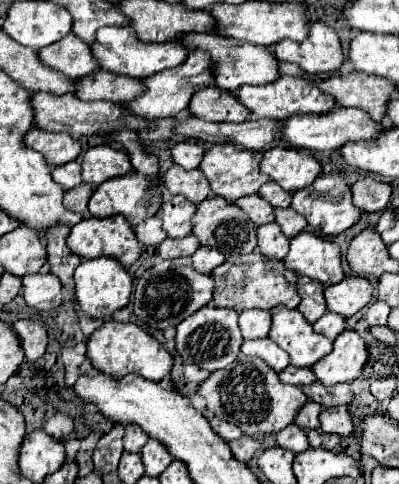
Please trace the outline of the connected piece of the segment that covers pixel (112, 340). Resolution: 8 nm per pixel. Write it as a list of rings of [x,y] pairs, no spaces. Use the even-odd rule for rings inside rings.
[[[115,320],[103,322],[103,326],[97,328],[87,342],[87,356],[99,372],[111,378],[121,378],[125,374],[135,372],[145,380],[161,382],[173,368],[173,356],[155,338],[151,338],[147,332],[143,332],[137,324],[131,322],[129,324],[121,324]]]

